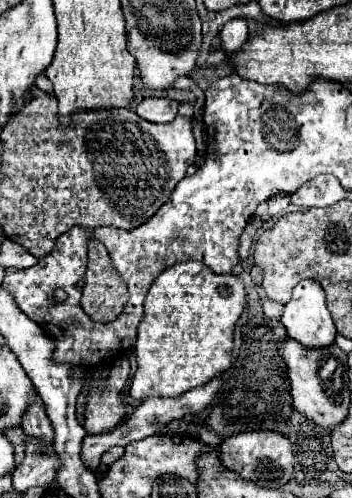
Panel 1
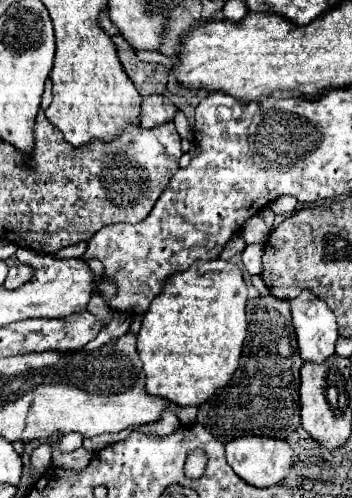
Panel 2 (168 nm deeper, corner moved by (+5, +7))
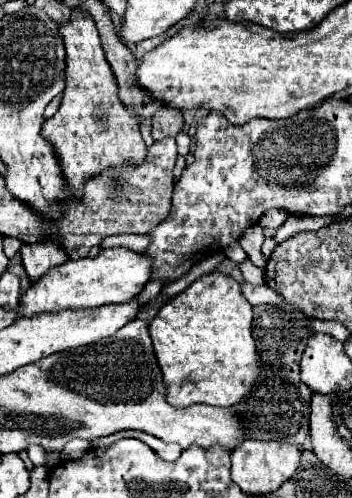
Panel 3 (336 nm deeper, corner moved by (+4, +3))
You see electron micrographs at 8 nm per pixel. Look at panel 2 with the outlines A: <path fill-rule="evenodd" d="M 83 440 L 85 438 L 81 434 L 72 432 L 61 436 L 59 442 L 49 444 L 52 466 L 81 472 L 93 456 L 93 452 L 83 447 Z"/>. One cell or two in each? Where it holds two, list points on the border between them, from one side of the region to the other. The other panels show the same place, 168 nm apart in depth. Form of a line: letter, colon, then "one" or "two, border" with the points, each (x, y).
A: two, border (59, 442), (58, 446), (64, 451), (71, 451), (80, 446), (82, 447)

